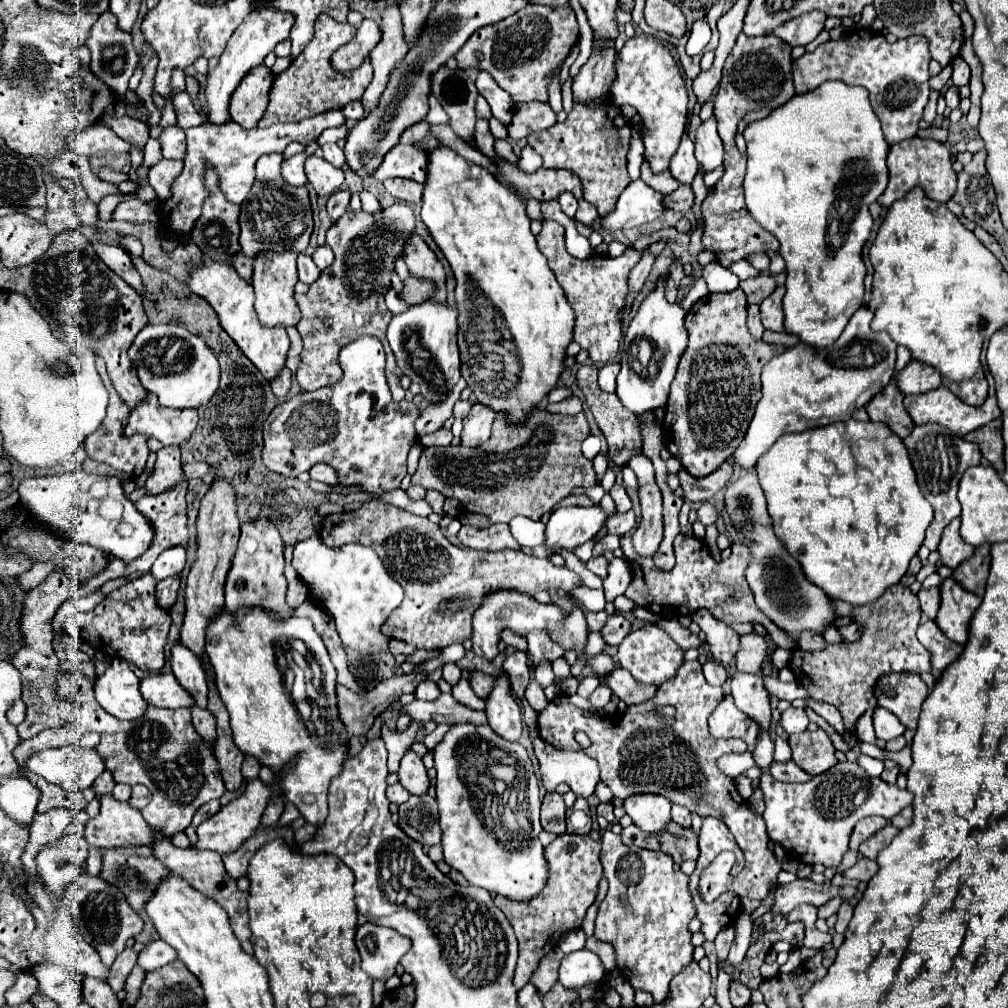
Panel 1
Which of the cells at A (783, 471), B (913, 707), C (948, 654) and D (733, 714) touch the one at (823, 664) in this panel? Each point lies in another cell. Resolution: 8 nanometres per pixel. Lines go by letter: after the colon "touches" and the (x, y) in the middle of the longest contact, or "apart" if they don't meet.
A: touches (878, 597)
B: touches (887, 672)
C: touches (924, 646)
D: apart

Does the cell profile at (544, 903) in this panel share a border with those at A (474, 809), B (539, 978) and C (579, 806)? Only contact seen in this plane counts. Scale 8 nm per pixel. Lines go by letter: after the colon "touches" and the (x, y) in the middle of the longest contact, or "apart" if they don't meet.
A: touches (539, 892)
B: touches (539, 962)
C: touches (577, 834)

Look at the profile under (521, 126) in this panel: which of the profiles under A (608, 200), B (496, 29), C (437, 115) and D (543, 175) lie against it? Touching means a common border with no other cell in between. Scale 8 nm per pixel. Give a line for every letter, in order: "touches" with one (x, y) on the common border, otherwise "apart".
A: touches (541, 130)
B: touches (531, 102)
C: apart
D: apart

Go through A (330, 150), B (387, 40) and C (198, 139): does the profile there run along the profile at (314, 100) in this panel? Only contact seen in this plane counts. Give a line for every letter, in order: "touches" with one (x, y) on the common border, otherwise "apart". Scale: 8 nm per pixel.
A: apart
B: touches (371, 78)
C: touches (301, 120)

